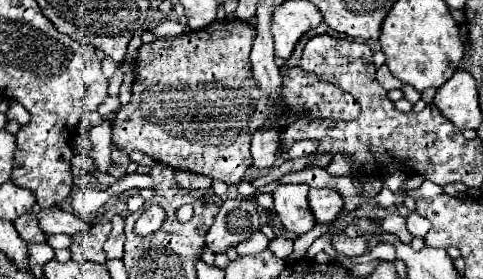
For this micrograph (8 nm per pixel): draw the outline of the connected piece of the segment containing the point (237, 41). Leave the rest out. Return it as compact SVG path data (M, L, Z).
M222 20L222 22L212 22L208 28L202 28L202 30L196 30L196 32L190 32L190 34L184 34L184 36L178 36L178 38L158 38L150 44L142 44L138 48L138 56L134 60L134 84L132 84L132 98L126 106L122 106L116 114L116 120L112 124L112 144L122 150L124 154L132 154L132 152L142 152L142 154L148 154L152 160L160 162L160 164L166 164L170 168L176 168L176 170L194 170L194 172L200 172L200 174L206 174L214 180L222 180L226 184L238 184L246 172L248 166L252 166L252 156L250 156L250 136L256 128L262 128L264 122L268 120L270 116L270 98L258 90L254 78L252 78L252 66L250 66L250 50L252 50L252 42L256 38L256 30L254 26L250 26L248 22L244 20Z

